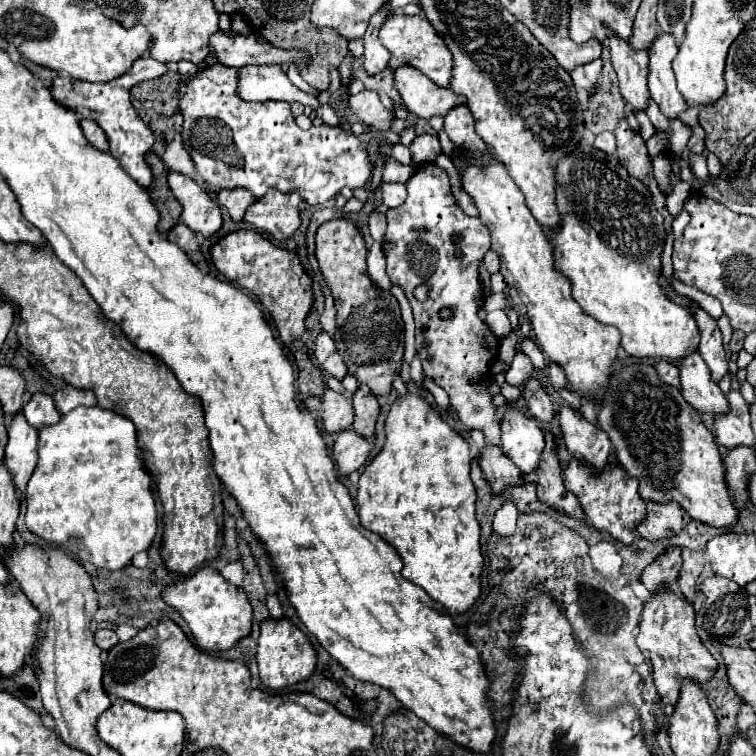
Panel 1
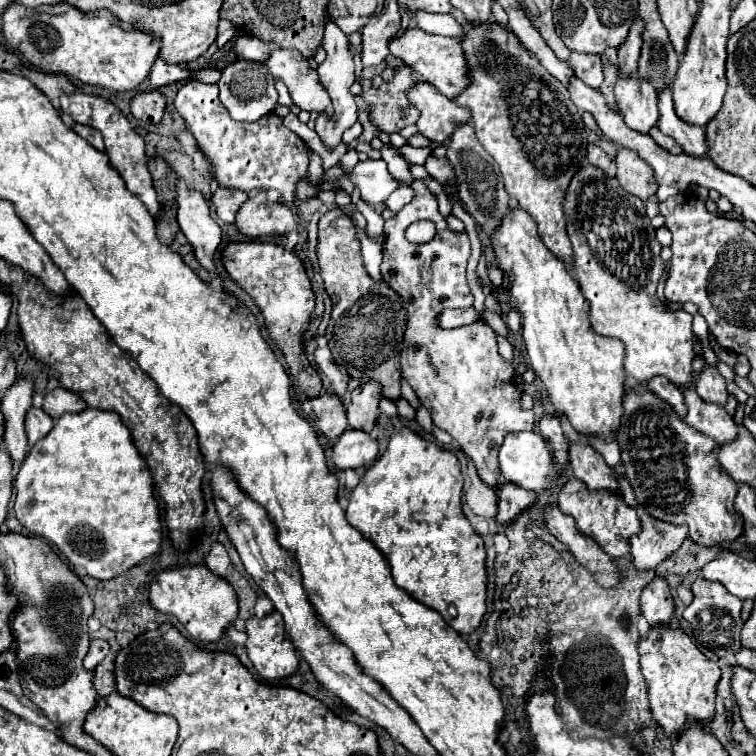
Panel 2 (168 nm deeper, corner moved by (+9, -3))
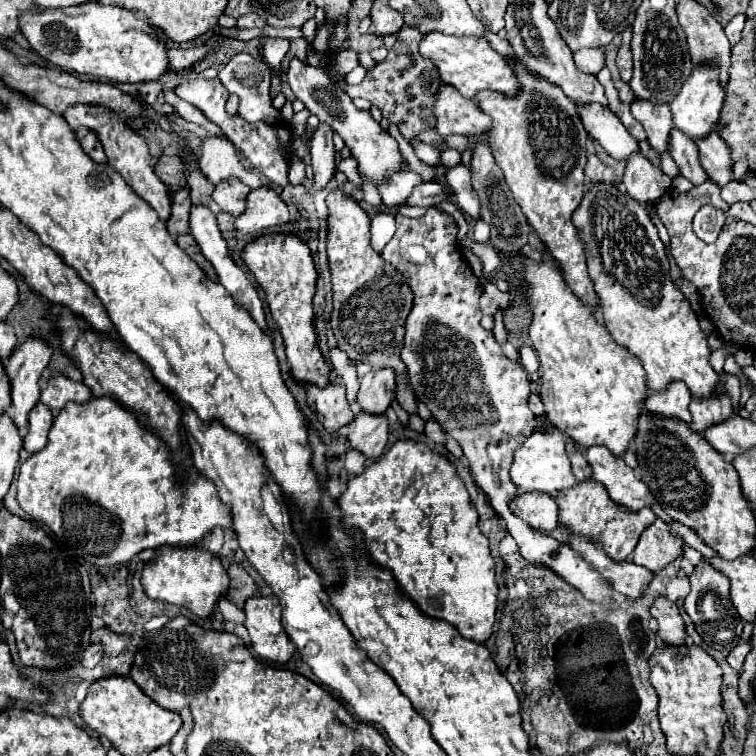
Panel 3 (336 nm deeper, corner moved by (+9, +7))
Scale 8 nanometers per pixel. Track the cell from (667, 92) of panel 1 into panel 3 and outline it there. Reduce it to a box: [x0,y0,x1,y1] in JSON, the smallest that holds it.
[696,132,734,188]

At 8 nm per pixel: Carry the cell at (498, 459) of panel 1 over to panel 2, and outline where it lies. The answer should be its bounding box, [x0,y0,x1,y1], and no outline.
[496,484,536,526]

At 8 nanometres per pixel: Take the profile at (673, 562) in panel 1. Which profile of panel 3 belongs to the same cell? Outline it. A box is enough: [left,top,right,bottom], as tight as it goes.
[650,596,686,646]

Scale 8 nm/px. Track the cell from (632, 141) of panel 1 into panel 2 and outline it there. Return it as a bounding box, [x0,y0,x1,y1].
[616,148,658,202]

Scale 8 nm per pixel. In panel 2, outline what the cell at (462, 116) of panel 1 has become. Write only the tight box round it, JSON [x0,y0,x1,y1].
[446,124,510,236]

